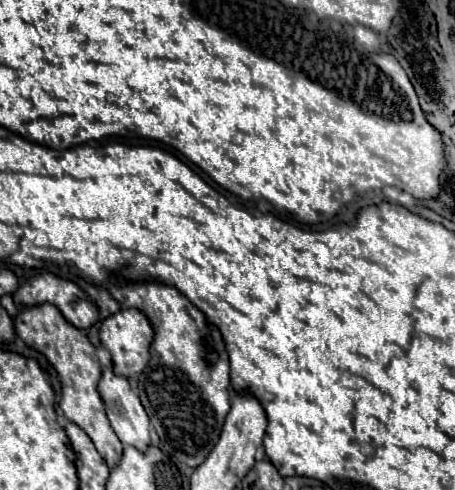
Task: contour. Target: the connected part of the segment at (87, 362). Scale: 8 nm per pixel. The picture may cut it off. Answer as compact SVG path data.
M42 304L42 306L30 306L22 308L18 312L18 318L14 320L16 334L34 350L38 350L58 372L58 380L62 384L62 398L60 398L60 408L64 416L78 424L94 442L96 450L102 454L102 458L108 462L110 468L116 468L122 456L122 442L114 434L106 412L104 412L104 402L98 392L98 382L102 378L102 366L96 356L96 348L90 344L90 340L74 328L70 322L64 320L64 316L58 312L56 306L52 304Z

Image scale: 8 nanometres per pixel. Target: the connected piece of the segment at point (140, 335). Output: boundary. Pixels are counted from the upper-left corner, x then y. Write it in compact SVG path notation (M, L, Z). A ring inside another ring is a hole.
M122 308L120 312L108 316L100 326L100 344L112 354L112 370L118 376L130 378L144 370L146 362L150 360L150 344L154 338L154 330L150 326L150 320L136 308Z

